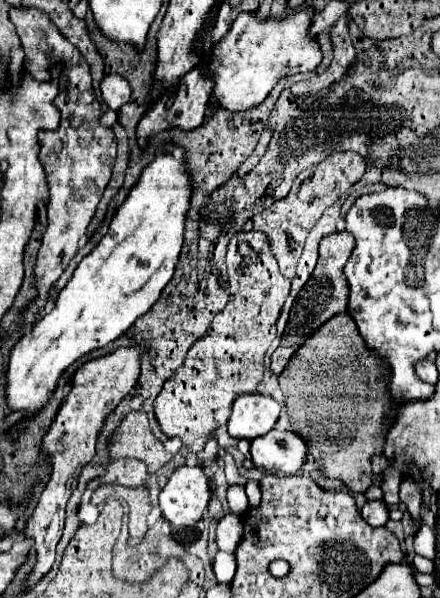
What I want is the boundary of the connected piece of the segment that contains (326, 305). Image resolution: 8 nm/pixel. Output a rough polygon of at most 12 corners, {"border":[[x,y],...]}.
{"border":[[353,235],[321,239],[319,261],[299,291],[273,373],[327,319],[347,311],[343,267]]}

